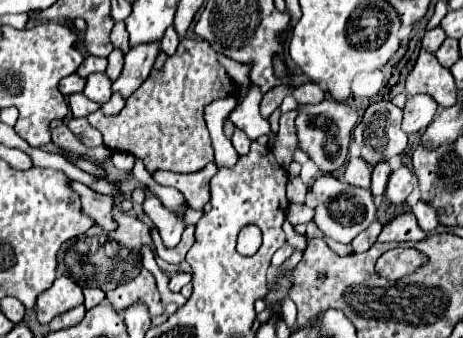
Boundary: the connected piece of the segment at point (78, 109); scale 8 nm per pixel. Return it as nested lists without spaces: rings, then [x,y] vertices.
[[[81,93],[69,95],[67,103],[69,103],[69,109],[71,109],[73,117],[87,117],[89,113],[93,113],[93,111],[97,111],[101,107],[99,103],[93,103],[93,101],[85,99],[85,95],[81,95]]]

